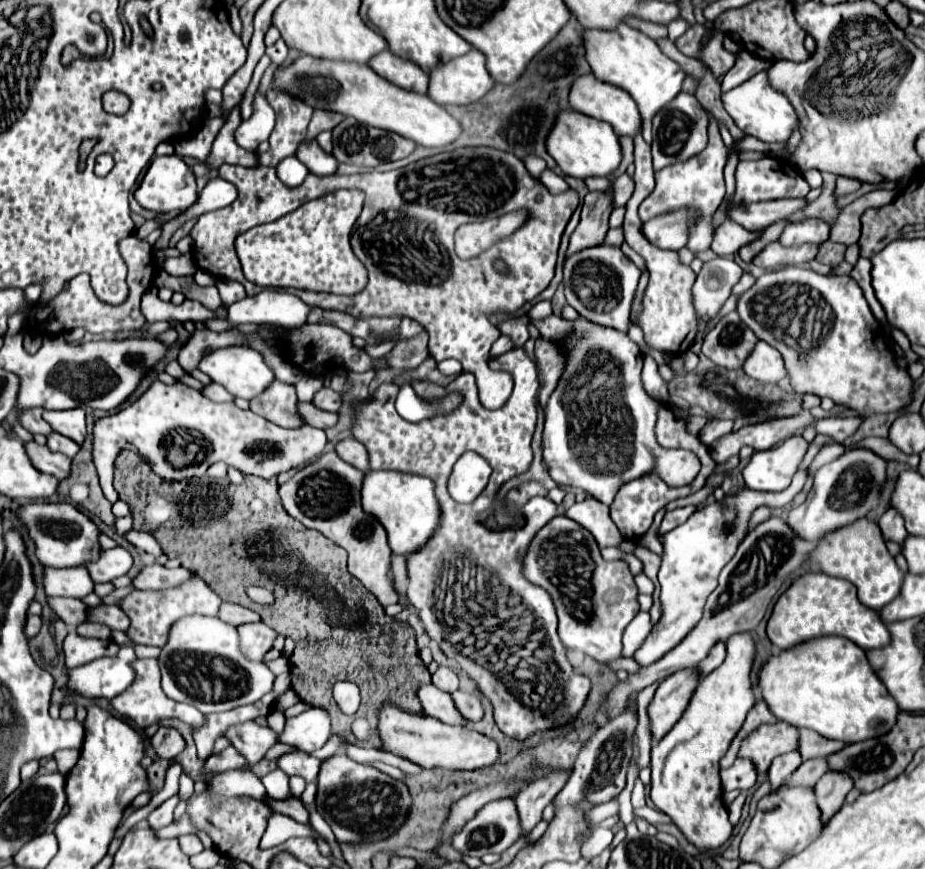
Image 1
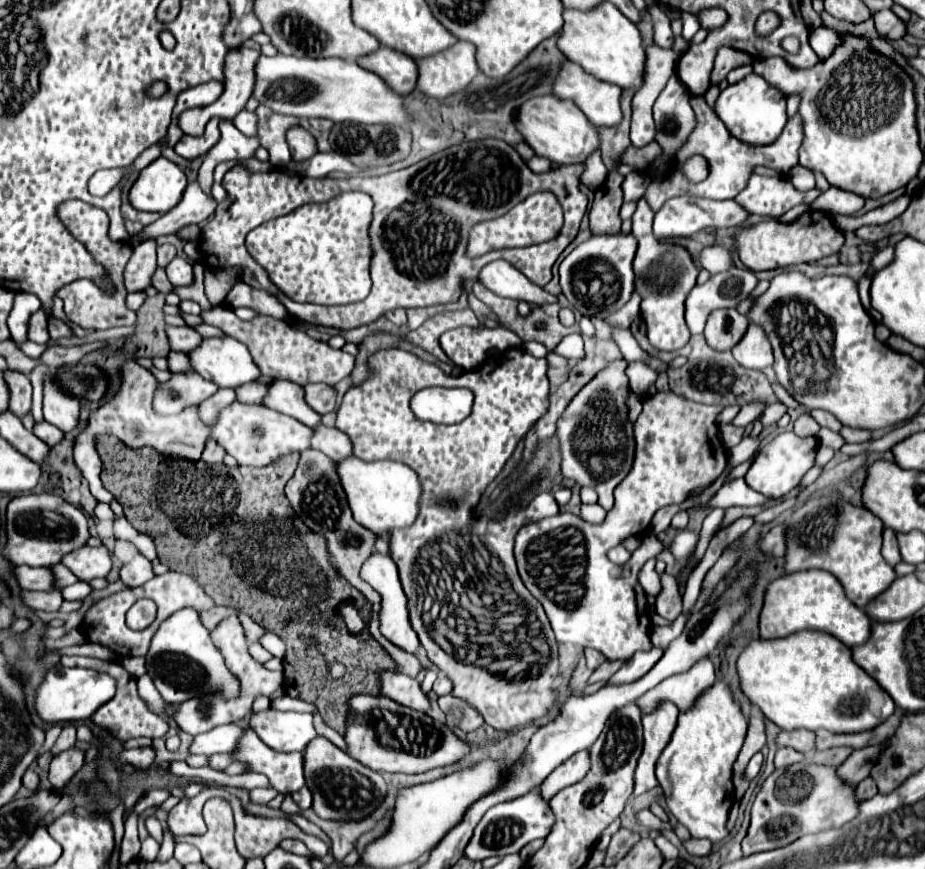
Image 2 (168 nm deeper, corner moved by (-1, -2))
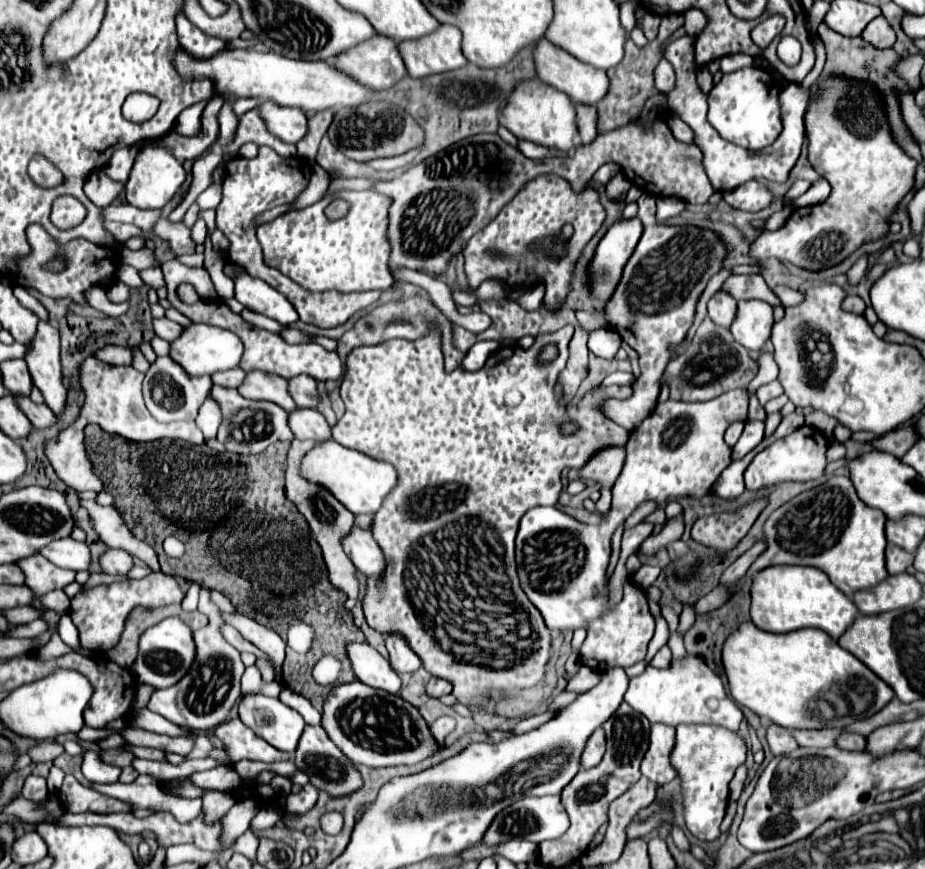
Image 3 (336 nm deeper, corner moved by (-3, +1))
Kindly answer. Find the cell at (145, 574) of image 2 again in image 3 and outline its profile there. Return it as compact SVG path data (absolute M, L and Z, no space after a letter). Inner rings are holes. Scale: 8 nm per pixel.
M104 550L100 554L100 568L104 574L128 574L132 568L132 556L124 550Z

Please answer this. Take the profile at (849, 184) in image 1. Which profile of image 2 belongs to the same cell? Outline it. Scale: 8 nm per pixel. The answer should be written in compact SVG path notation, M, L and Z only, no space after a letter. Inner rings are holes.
M830 187L826 193L822 193L812 205L814 211L824 211L824 213L840 213L840 215L852 215L858 209L864 207L864 199L856 193Z

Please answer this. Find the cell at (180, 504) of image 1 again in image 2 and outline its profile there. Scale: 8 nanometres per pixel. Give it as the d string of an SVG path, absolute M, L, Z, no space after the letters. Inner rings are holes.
M110 435L98 437L98 453L102 459L100 477L104 487L114 493L116 501L124 507L124 517L132 527L154 539L160 563L166 563L172 571L196 577L216 605L234 607L250 615L264 629L280 635L288 647L288 655L284 657L284 691L290 697L318 705L326 725L344 735L350 715L348 701L358 693L382 695L380 673L396 671L398 665L372 635L352 635L348 631L340 613L342 605L356 603L356 609L372 609L372 603L336 571L328 555L326 539L310 531L302 519L294 515L284 495L284 485L296 471L300 455L286 455L266 469L228 469L226 465L208 465L204 461L168 459L150 447L130 449ZM308 637L314 637L318 645L308 647ZM332 661L340 661L346 667L344 677L330 679L328 665Z

